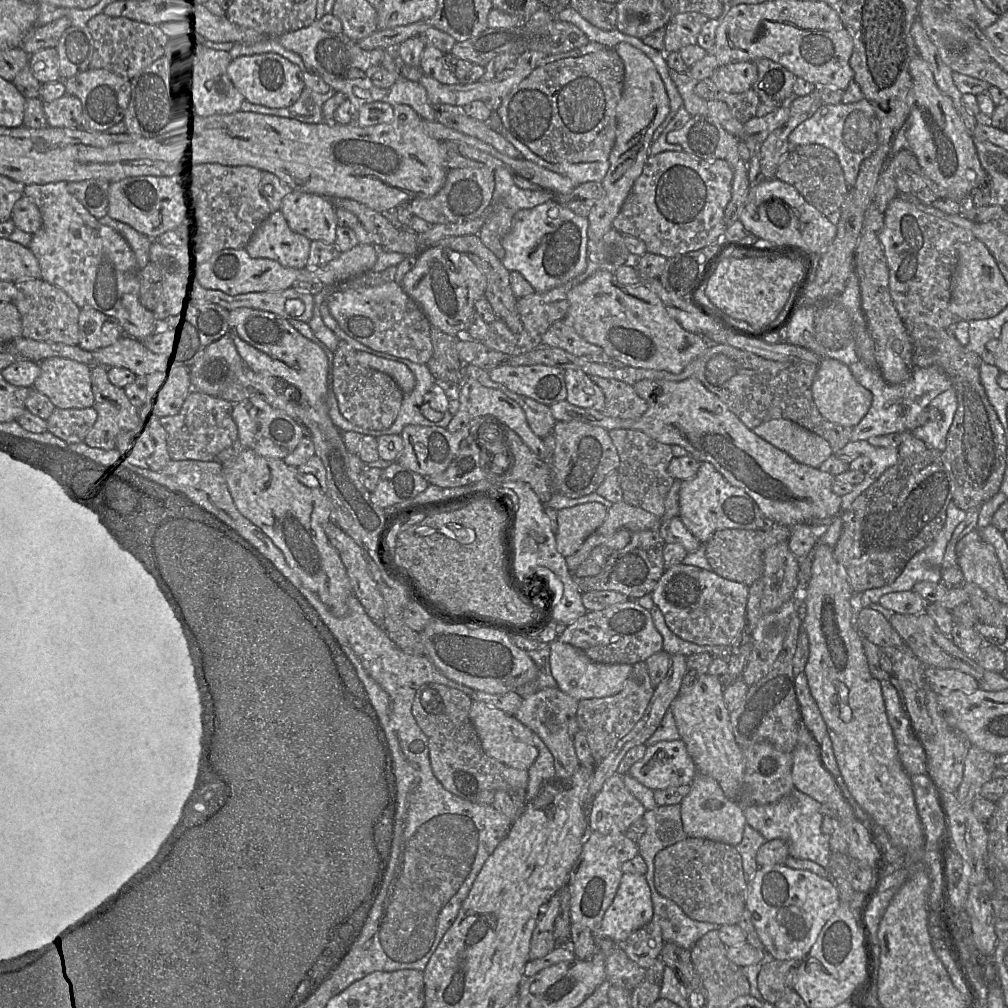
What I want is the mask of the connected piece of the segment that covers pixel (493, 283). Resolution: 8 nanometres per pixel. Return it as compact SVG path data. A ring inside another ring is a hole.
M465 235L457 237L446 237L440 240L435 246L441 246L467 255L486 277L485 298L489 301L496 318L505 322L508 328L515 334L523 330L523 325L516 309L517 298L512 292L510 285L510 272L504 267L491 250L489 250L479 236Z

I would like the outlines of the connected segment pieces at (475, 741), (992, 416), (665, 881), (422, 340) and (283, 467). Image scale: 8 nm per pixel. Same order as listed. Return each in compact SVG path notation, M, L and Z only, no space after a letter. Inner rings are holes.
M426 683L414 697L412 714L428 738L429 756L434 776L452 794L482 805L492 805L499 790L527 788L528 771L505 765L488 756L470 720L472 699L463 691L439 683Z
M904 323L907 333L914 347L930 347L936 354L936 364L948 376L952 388L956 392L957 410L946 436L946 448L942 452L942 459L946 464L952 480L952 500L961 510L968 511L975 506L981 506L1000 491L1006 464L1006 438L997 413L988 400L985 388L980 379L979 355L968 351L946 329L937 329L920 323Z
M689 838L659 851L654 858L654 884L663 897L676 903L693 920L717 925L736 925L745 907L747 882L735 847L702 838Z
M395 281L349 290L335 290L327 298L330 314L342 330L369 348L427 364L433 353L431 324L420 307Z
M244 449L240 454L238 454L233 459L230 459L223 465L223 472L226 477L227 485L229 491L232 495L234 503L239 511L249 519L253 524L258 526L272 541L273 543L282 551L287 564L293 569L293 571L299 576L302 584L314 592L319 599L330 609L331 613L336 617L342 617L347 613L347 599L352 594L352 586L347 575L345 566L341 560L338 551L330 544L328 537L325 533L326 524L331 521L330 518L330 503L326 495L320 490L320 488L309 488L303 485L298 480L297 467L287 465L283 459L280 458L268 458L261 456L251 449Z

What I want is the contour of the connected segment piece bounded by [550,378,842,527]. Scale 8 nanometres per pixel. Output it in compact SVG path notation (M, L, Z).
M696 378L679 382L667 380L641 380L633 386L636 393L648 403L647 411L637 419L609 417L594 409L585 409L560 401L550 406L556 421L581 421L600 426L607 431L614 429L639 430L658 442L682 446L698 462L711 463L733 486L744 490L757 504L760 511L774 523L793 527L796 524L827 524L841 513L842 498L832 490L834 476L794 460L749 429L713 392Z

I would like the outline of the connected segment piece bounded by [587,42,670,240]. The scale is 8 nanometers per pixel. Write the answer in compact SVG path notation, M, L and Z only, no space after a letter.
M625 42L616 45L614 50L624 64L624 84L616 107L617 130L608 158L610 166L601 182L603 193L587 215L589 240L600 240L613 227L614 219L650 156L653 134L670 111L668 94L652 60L641 50Z

